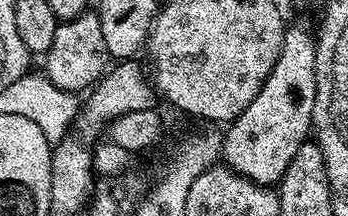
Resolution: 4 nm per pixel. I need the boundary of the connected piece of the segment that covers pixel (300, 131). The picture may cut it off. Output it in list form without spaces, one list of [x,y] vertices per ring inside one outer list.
[[[295,25],[283,35],[283,46],[279,52],[279,62],[265,79],[261,91],[256,93],[253,103],[239,112],[239,116],[226,126],[227,134],[223,137],[223,157],[228,169],[248,177],[259,185],[278,186],[279,180],[285,175],[289,163],[293,163],[293,155],[297,155],[297,147],[308,140],[313,129],[315,116],[315,47],[317,37],[301,26]]]

